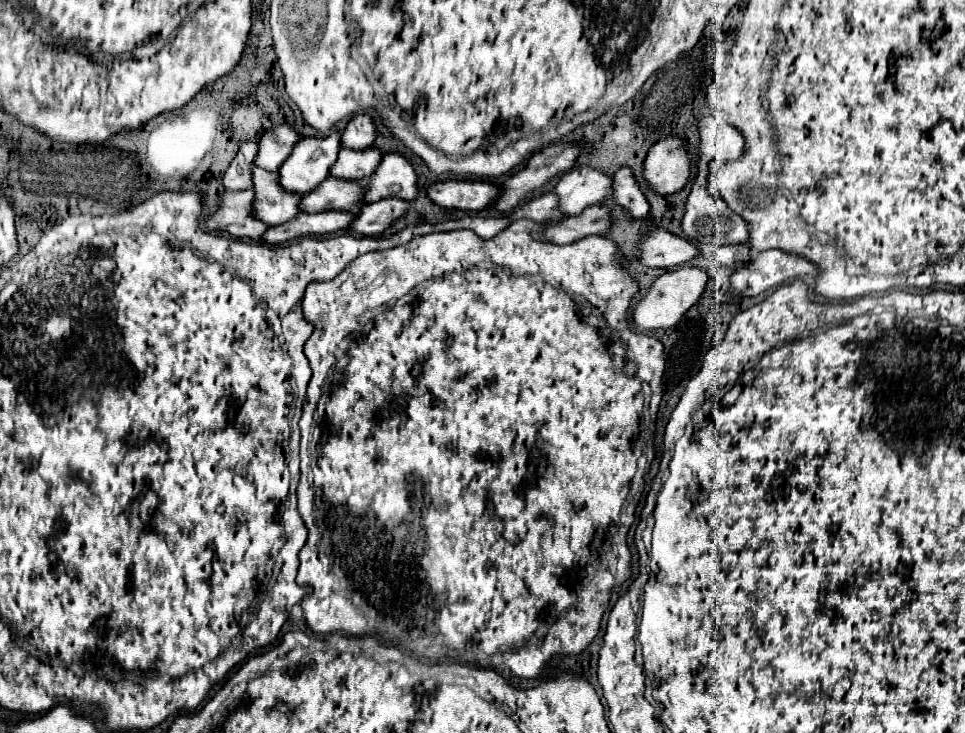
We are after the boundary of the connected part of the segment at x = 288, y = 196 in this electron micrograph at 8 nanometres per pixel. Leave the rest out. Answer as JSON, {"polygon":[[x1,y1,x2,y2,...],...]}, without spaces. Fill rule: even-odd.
{"polygon":[[254,168,254,190,254,212,262,222,276,226,302,214,298,208,298,200,302,200,302,196,294,196,294,192,282,192,282,188,278,188,278,172]]}

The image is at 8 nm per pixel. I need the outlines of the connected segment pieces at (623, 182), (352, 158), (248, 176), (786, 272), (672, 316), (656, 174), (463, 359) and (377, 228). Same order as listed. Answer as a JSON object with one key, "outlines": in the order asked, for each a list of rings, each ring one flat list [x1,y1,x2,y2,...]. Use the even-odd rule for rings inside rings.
{"outlines":[[[624,166,614,176,614,198,620,206,628,208,634,218,646,218,650,214,650,202,642,194,640,184,634,178,632,168]],[[376,146,366,148,364,152,342,148,336,164,330,168,330,174,336,178,352,178,360,182,368,182,374,168,378,168,378,160,382,160,384,152]],[[244,142,226,170,224,186,226,190,242,190,252,188,252,168,254,156,258,154,258,142]],[[766,250,752,256,752,262,746,268,740,268,732,274,730,286,740,296,758,296,770,290,776,284,782,284,788,278,816,276,820,268,810,264,804,256,794,256,794,252]],[[682,266,678,270,664,272,650,288,650,292,638,302,634,308,634,322,638,324,640,330,656,330,656,328,670,328,676,326,684,312,698,302,700,294,704,292,708,282,708,272,704,268,692,268,692,266]],[[682,136,658,140,644,162,644,176,658,194,674,194,690,180,692,154]],[[516,220,512,226,516,226,516,234,500,232,494,240,480,240,470,230,454,230,454,232,418,236,404,246,358,256,344,268,342,274,338,274,336,278,328,282,308,284,302,312,304,312,304,318,314,326,314,332,304,346,304,354,312,368,312,380,308,386,304,412,300,418,300,432,302,432,300,456,304,454,302,456,304,462,300,466,302,478,298,484,298,512,302,520,314,520,315,525,310,524,313,530,308,530,308,540,300,552,300,568,298,568,296,582,300,586,312,588,312,594,302,600,304,620,312,632,320,632,320,634,343,632,360,636,376,634,378,630,378,636,382,638,382,642,384,638,394,638,398,640,400,648,406,648,414,656,420,656,430,663,437,663,442,658,460,656,460,662,476,664,502,650,510,650,510,648,512,652,526,650,526,646,530,646,532,640,536,638,538,642,534,642,536,644,534,662,530,662,530,656,528,656,528,664,524,664,526,660,522,656,522,664,518,666,512,666,512,658,504,660,504,664,506,668,512,668,512,674,520,678,540,678,546,664,550,662,554,654,566,654,566,656,580,654,584,648,592,644,592,640,600,632,600,622,602,622,604,612,608,610,614,588,624,584,632,576,630,572,632,556,626,544,626,536,634,522,634,512,636,512,636,506,645,484,644,476,646,472,649,472,655,457,653,438,656,424,654,417,657,416,663,395,664,380,662,378,664,378,666,364,664,364,662,342,654,336,636,332,628,326,632,298,638,294,638,280,628,272,628,268,618,258,618,248,614,248,614,240,606,240,604,236,588,236,580,242,560,246,560,244,552,244,546,240,536,240,532,236,536,230,546,228,542,222,536,224,532,220],[605,320,612,328,620,332,622,339,614,336,614,330,606,326],[318,546,322,550,322,558,330,560,330,566,320,560],[556,612,558,616,550,626,554,626,554,632,566,632,566,636,552,636,550,627,544,634,536,634,540,628,552,622,550,614,556,614]],[[384,198,372,204,362,206,360,214,352,222,352,230,366,234,366,236,380,236,384,230,388,230,398,218,406,216,412,202,398,200,398,198]]]}

